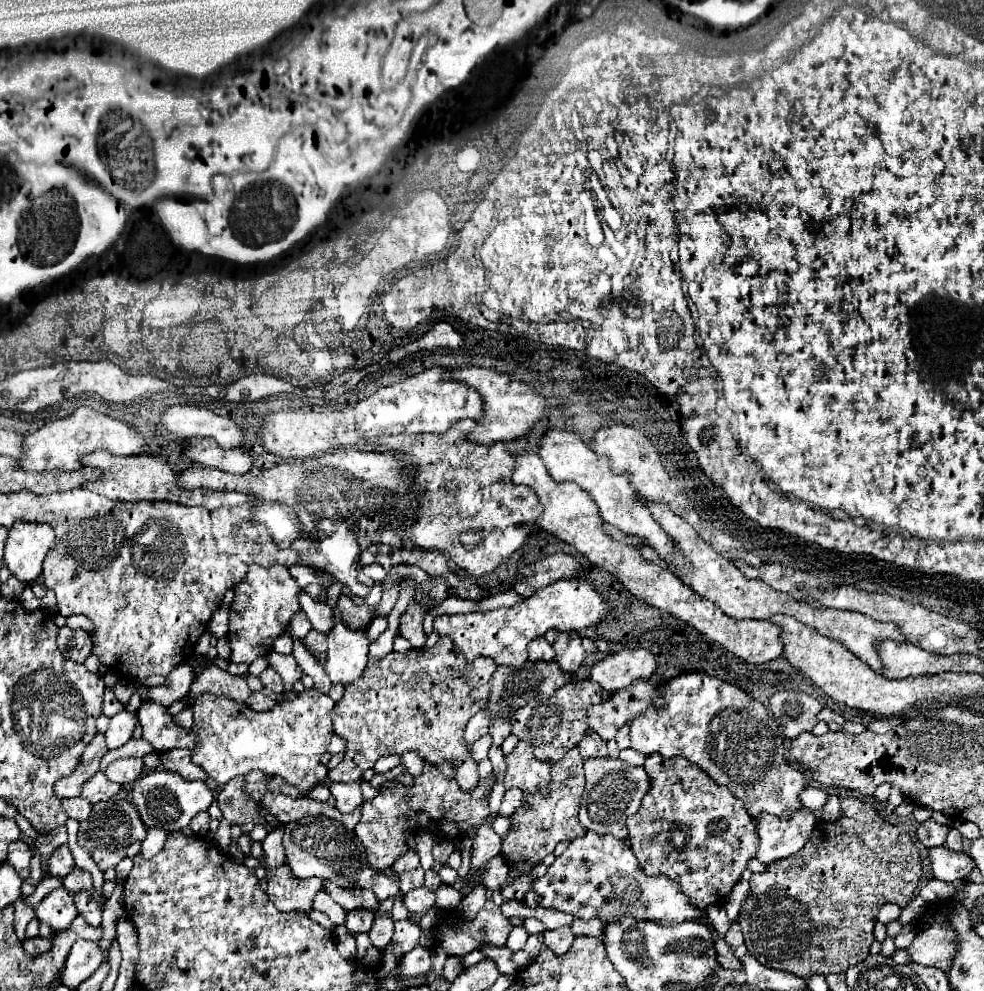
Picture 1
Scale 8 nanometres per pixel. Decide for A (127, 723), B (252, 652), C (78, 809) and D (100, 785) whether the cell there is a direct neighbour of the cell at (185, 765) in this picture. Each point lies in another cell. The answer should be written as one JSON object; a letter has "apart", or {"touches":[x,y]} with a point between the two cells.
{"A":"apart","B":"apart","C":"apart","D":"apart"}

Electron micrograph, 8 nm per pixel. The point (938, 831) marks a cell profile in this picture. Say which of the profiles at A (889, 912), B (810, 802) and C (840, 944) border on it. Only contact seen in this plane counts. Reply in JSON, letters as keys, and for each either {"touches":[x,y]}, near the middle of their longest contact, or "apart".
{"A":"apart","B":"apart","C":{"touches":[918,837]}}

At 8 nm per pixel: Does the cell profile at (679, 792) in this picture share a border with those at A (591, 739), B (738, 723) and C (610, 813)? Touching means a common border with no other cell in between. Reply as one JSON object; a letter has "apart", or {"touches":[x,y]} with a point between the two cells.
{"A":"apart","B":{"touches":[708,776]},"C":{"touches":[641,801]}}

